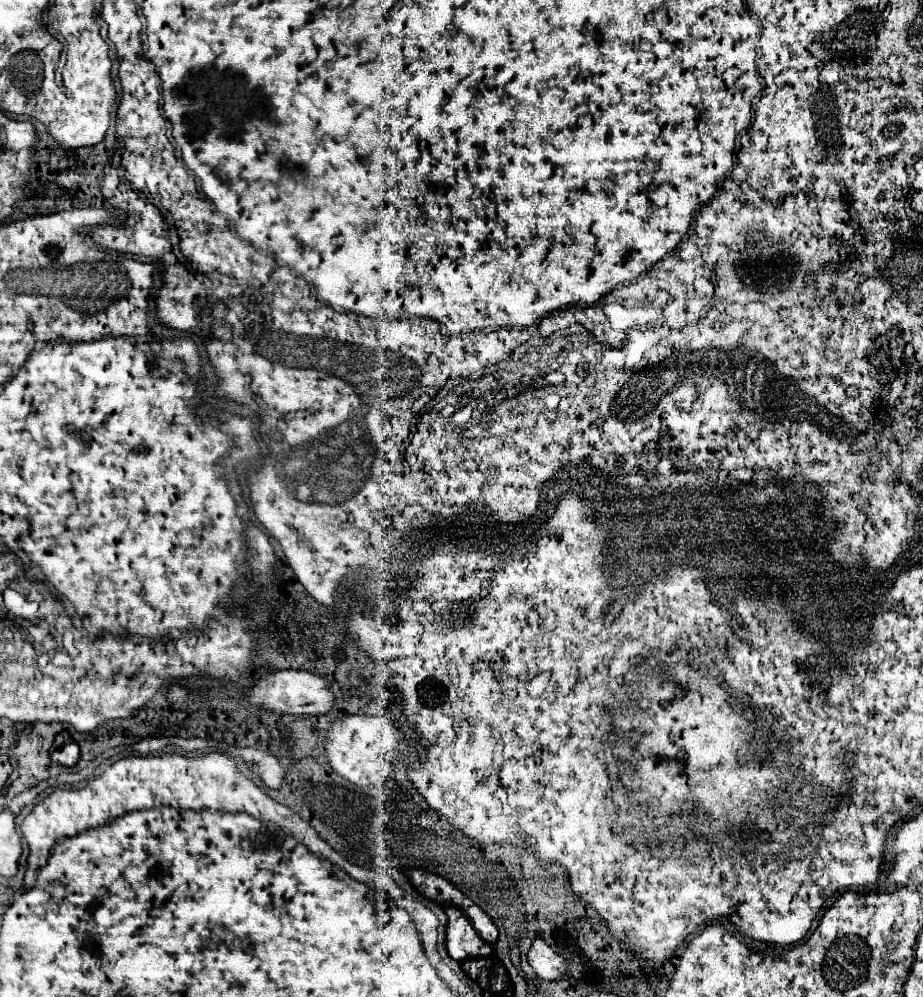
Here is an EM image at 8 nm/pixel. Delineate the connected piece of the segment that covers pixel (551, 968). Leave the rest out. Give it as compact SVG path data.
M537 938L531 944L531 950L527 952L527 960L533 972L543 980L557 980L567 972L563 958L557 956L541 938Z

